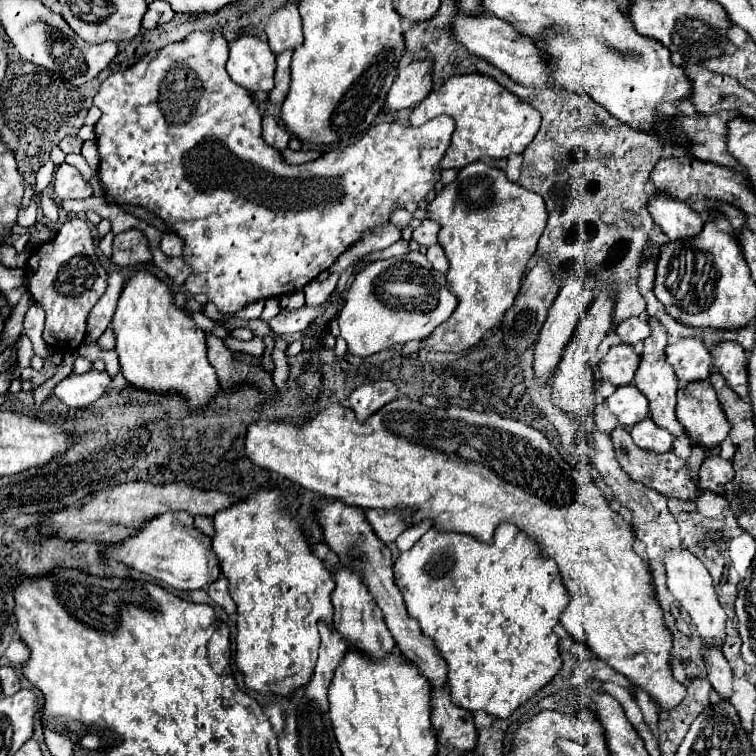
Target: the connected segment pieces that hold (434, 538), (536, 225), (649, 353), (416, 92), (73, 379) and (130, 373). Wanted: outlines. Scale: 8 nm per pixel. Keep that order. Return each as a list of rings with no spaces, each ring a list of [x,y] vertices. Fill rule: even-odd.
[[[501,523],[497,529],[495,529],[495,537],[493,537],[493,543],[483,543],[479,541],[477,537],[473,535],[467,535],[467,533],[455,533],[455,531],[441,531],[437,527],[431,527],[409,551],[401,553],[399,559],[395,561],[393,565],[393,571],[395,571],[395,583],[405,599],[405,607],[407,607],[407,613],[419,621],[421,629],[425,635],[429,635],[431,639],[435,639],[435,645],[441,653],[441,657],[447,661],[449,665],[449,689],[451,689],[451,699],[453,703],[457,703],[459,707],[463,709],[469,709],[469,711],[485,711],[487,715],[493,715],[493,717],[501,717],[501,719],[507,719],[515,709],[517,705],[525,703],[535,691],[539,691],[545,683],[549,683],[553,679],[553,675],[561,669],[561,659],[559,659],[559,649],[557,649],[557,643],[559,643],[559,637],[555,635],[555,625],[559,623],[559,617],[561,613],[565,611],[567,603],[569,603],[569,595],[567,591],[563,589],[561,585],[561,577],[559,577],[559,569],[557,569],[557,563],[543,555],[541,553],[541,547],[525,533],[521,531],[519,527],[515,527],[513,523]]]
[[[475,161],[463,167],[451,185],[441,189],[427,211],[429,219],[441,225],[439,245],[449,259],[447,287],[457,297],[457,307],[437,331],[421,339],[419,349],[469,351],[481,343],[493,327],[499,327],[505,311],[515,305],[527,273],[527,263],[545,227],[545,201],[541,195],[511,183],[501,169]]]
[[[647,317],[647,323],[651,327],[651,335],[643,341],[643,353],[641,353],[641,365],[635,373],[635,381],[633,385],[647,397],[649,401],[649,411],[651,411],[651,419],[659,425],[669,429],[675,437],[685,437],[683,427],[677,423],[675,419],[675,393],[679,387],[677,377],[673,375],[673,367],[669,367],[667,359],[665,359],[665,347],[667,347],[667,331],[665,327],[657,321],[657,317]]]
[[[413,61],[403,71],[399,71],[397,79],[393,81],[393,85],[387,93],[383,109],[397,111],[397,109],[415,107],[431,93],[431,85],[433,85],[433,81],[431,81],[429,63]]]
[[[87,371],[83,375],[69,375],[55,387],[55,395],[67,407],[85,407],[99,399],[111,383],[105,371]]]
[[[137,269],[125,281],[109,327],[117,339],[115,351],[119,355],[121,373],[135,387],[183,393],[191,409],[201,409],[217,393],[219,381],[207,361],[203,329],[175,305],[167,283],[149,271]]]

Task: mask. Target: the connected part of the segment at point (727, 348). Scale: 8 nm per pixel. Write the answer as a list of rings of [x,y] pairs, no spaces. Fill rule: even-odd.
[[[721,341],[711,349],[713,367],[725,377],[727,385],[743,399],[749,397],[745,355],[747,351],[739,343],[731,343],[731,341]]]

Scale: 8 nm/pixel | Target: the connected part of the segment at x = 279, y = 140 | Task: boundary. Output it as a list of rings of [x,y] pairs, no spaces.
[[[263,117],[263,139],[267,145],[271,145],[273,149],[281,151],[287,147],[291,135],[285,131],[285,127],[279,125],[279,121],[275,121],[273,117]]]

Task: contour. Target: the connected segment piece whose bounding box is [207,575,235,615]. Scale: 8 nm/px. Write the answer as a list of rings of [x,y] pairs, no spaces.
[[[223,575],[207,587],[207,593],[209,593],[209,597],[211,597],[219,607],[225,609],[227,615],[233,615],[233,613],[235,613],[235,603],[233,603],[233,599],[231,599],[231,595],[229,595],[229,583],[227,583],[227,579],[225,579]]]

